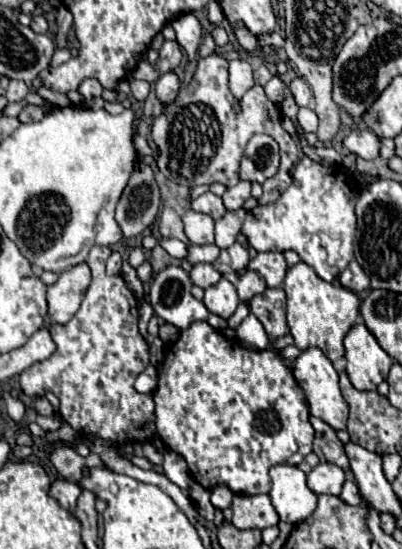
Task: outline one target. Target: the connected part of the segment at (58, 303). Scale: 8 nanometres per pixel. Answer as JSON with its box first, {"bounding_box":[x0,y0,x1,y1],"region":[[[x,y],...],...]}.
{"bounding_box":[47,263,91,325],"region":[[[87,263],[79,267],[71,267],[59,275],[55,285],[47,287],[47,303],[49,303],[49,321],[65,325],[75,311],[91,283],[91,271]]]}

